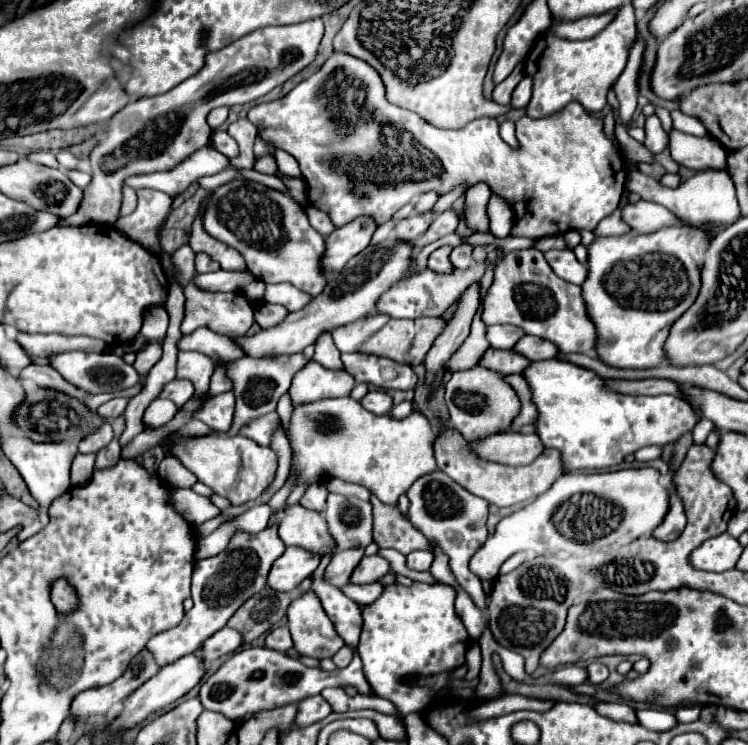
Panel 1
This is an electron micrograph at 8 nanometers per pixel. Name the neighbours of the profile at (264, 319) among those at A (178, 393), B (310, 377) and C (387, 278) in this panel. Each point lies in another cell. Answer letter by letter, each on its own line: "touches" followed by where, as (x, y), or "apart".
A: apart
B: apart
C: touches (277, 323)

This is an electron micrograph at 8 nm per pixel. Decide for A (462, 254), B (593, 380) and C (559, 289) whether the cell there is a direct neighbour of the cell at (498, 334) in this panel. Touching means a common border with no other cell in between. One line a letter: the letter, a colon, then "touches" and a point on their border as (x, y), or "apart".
A: apart
B: apart
C: touches (508, 324)

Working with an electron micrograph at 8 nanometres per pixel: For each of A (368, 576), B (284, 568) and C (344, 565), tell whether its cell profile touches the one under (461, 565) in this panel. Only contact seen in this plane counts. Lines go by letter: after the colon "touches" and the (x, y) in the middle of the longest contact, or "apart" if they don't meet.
A: apart
B: apart
C: apart

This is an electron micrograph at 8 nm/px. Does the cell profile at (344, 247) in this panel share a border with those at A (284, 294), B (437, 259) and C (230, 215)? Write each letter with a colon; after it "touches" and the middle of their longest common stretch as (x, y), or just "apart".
A: apart
B: apart
C: touches (323, 258)

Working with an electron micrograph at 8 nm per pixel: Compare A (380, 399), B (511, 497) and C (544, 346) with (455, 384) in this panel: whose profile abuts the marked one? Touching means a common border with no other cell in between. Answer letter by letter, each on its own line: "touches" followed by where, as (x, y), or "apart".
A: apart
B: touches (457, 430)
C: apart

